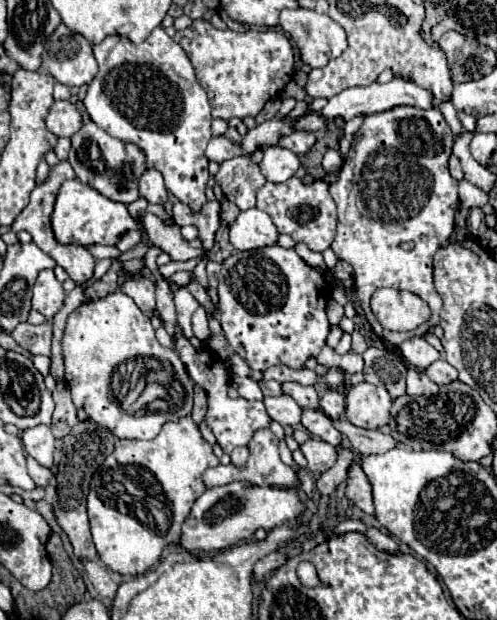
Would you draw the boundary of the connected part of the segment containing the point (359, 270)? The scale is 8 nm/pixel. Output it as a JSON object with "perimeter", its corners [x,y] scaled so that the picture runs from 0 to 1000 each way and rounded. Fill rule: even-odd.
{"perimeter":[[[799,171],[730,194],[710,219],[678,294],[662,297],[662,310],[682,339],[678,381],[666,403],[682,419],[710,429],[714,474],[734,510],[751,535],[787,555],[851,542],[867,526],[883,523],[887,481],[871,461],[871,413],[903,387],[915,368],[911,345],[924,332],[920,290],[907,287],[899,271],[907,239],[911,216],[883,177]],[[734,219],[738,235],[718,242]],[[815,390],[827,394],[823,403],[803,397]],[[775,461],[827,468],[847,477],[867,497],[867,513],[827,535],[775,532],[742,497],[746,474]]]}

